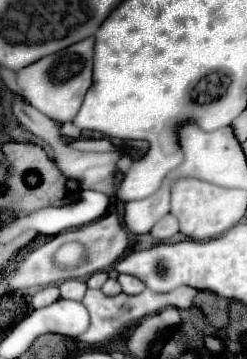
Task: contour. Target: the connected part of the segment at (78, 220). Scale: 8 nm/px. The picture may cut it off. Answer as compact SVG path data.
M84 191L80 201L64 207L46 207L30 213L24 219L26 229L36 229L40 235L54 237L66 229L78 229L102 217L108 209L108 197L96 191Z

